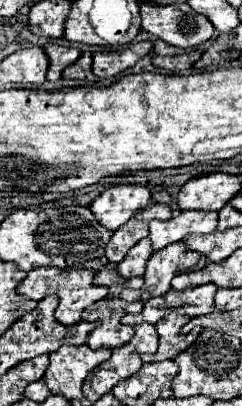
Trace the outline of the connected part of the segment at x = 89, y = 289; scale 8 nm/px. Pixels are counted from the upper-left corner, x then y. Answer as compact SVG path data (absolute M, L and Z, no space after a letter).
M37 268L37 270L31 270L25 280L19 282L17 292L31 300L43 300L49 294L57 294L61 300L59 302L59 322L61 324L77 324L81 320L81 312L87 306L91 306L93 302L97 302L109 294L107 288L93 284L93 276L95 276L95 272L91 268L65 268L65 270Z

